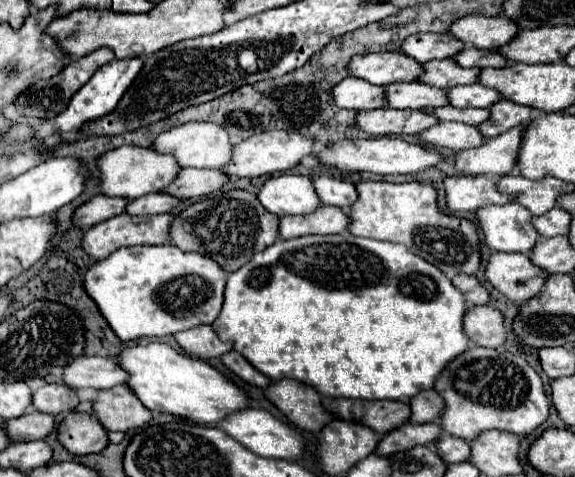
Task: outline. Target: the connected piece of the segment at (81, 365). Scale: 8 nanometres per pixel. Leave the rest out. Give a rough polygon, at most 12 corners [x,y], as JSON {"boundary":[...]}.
{"boundary":[[78,357],[64,369],[74,389],[110,389],[130,375],[110,357]]}

